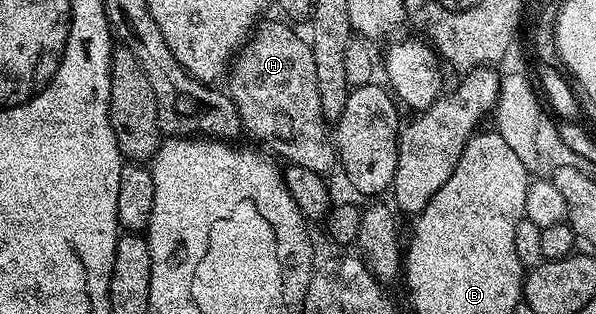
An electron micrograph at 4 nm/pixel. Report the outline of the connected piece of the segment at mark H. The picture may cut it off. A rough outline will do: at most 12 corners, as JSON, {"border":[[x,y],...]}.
{"border":[[260,22],[229,68],[246,134],[337,163],[310,42]]}

